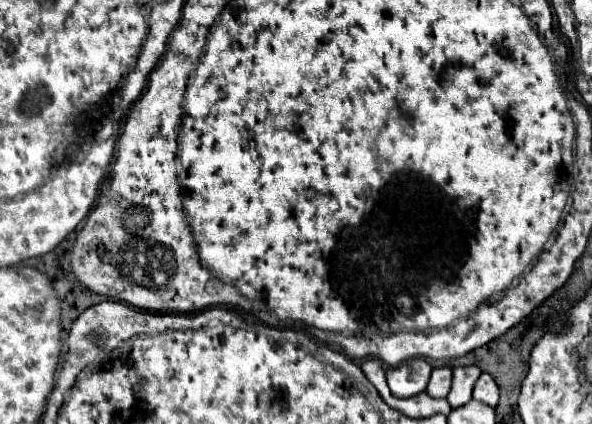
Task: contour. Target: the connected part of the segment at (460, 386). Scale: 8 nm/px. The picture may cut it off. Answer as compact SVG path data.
M470 365L470 367L454 367L454 375L452 375L452 389L448 393L448 403L452 407L460 407L464 403L468 403L472 399L472 389L474 389L474 381L480 377L480 367L478 365Z

